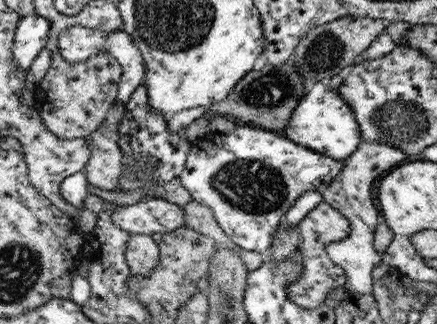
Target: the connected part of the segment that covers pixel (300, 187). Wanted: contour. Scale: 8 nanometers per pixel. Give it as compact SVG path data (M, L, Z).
M239 123L230 133L211 133L192 141L186 167L179 179L192 199L212 208L218 225L236 245L264 254L269 250L285 213L292 209L297 199L306 194L306 191L323 192L328 189L342 169L343 159L334 159L308 146L302 146L280 132Z

